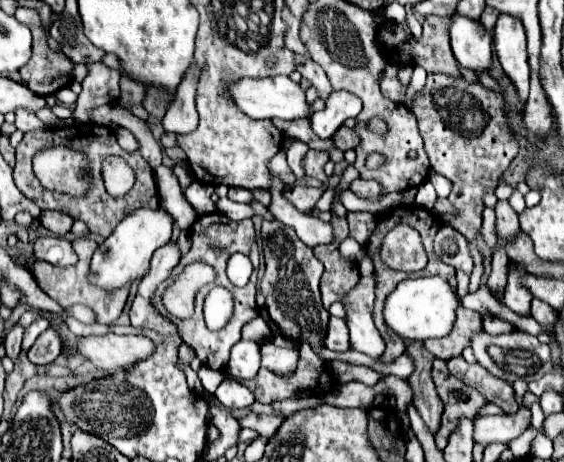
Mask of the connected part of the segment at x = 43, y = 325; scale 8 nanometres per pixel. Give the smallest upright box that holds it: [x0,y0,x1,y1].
[22,316,50,350]

